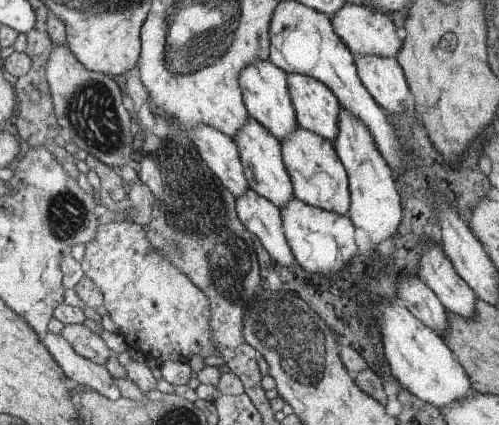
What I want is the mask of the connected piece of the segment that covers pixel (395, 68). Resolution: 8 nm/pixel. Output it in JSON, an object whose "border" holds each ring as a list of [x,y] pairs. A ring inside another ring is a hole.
{"border":[[[359,55],[355,64],[362,85],[384,111],[402,116],[414,108],[411,91],[396,58]]]}

